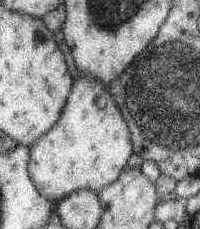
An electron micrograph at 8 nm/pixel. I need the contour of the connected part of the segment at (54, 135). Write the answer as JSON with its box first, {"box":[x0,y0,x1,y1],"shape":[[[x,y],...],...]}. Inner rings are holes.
{"box":[27,71,132,201],"shape":[[[79,71],[56,122],[27,148],[29,177],[37,191],[51,201],[60,200],[80,189],[99,191],[117,179],[132,153],[129,128],[114,99],[108,94],[106,85],[94,78],[94,75],[81,74]]]}

